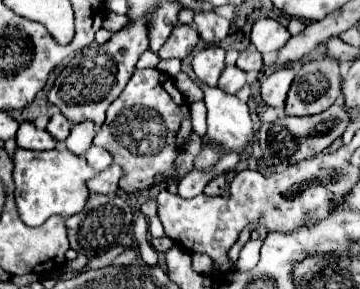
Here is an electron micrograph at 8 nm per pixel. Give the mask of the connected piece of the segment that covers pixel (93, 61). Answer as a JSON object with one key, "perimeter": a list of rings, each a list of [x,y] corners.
{"perimeter":[[[132,20],[120,32],[112,34],[112,38],[106,44],[94,42],[88,48],[80,50],[70,60],[66,60],[54,80],[48,100],[54,106],[58,106],[72,124],[92,120],[96,126],[100,126],[104,122],[106,108],[124,90],[126,82],[134,74],[138,58],[148,50],[148,44],[150,44],[150,32],[146,20]]]}

